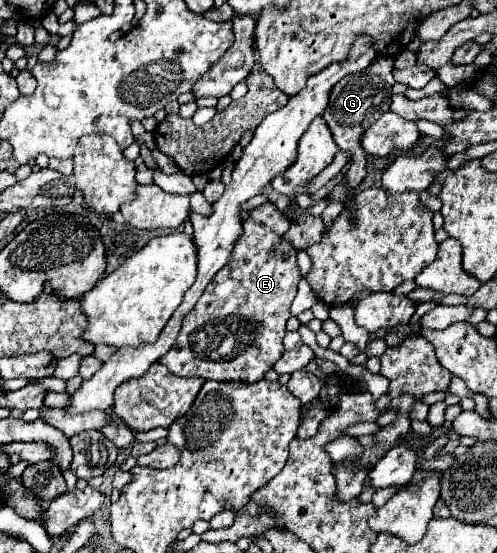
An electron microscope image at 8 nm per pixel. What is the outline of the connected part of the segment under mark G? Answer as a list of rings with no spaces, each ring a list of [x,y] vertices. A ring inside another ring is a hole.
[[[389,58],[389,70],[383,64],[373,64],[367,70],[361,70],[357,74],[341,78],[333,86],[327,110],[323,112],[323,120],[327,122],[339,150],[351,154],[351,166],[349,166],[349,170],[345,174],[345,180],[347,180],[347,184],[351,188],[355,188],[365,178],[365,164],[367,164],[365,156],[367,154],[365,154],[365,150],[361,146],[361,136],[365,134],[365,130],[369,126],[373,126],[381,118],[383,112],[389,110],[389,104],[391,104],[391,96],[393,96],[391,88],[395,84],[393,74],[391,74],[391,64],[393,64],[393,58]],[[379,80],[381,80],[381,84],[379,84]]]

